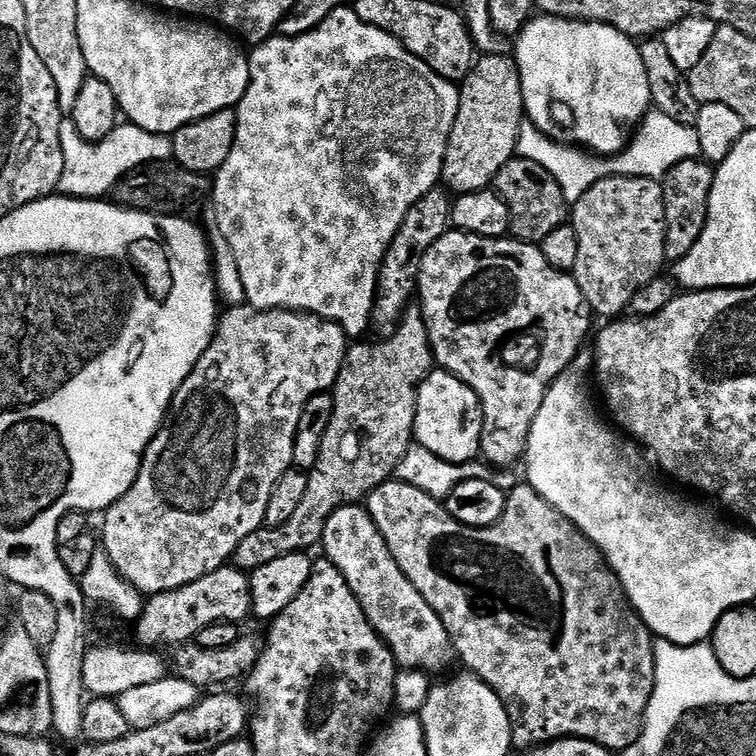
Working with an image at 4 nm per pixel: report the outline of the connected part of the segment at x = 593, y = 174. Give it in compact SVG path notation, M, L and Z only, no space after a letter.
M652 110L636 129L630 141L630 147L619 156L605 158L575 146L549 140L531 122L526 122L520 127L518 152L523 159L538 162L538 166L550 170L558 186L562 186L562 194L565 198L570 202L575 202L582 198L582 194L586 194L586 190L590 190L590 186L594 186L600 180L605 180L607 176L641 176L660 180L668 175L670 169L678 166L678 162L697 159L700 156L700 143L693 125L674 122L674 118L666 118L666 114Z

